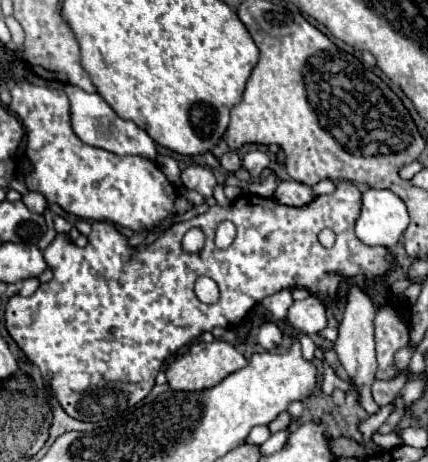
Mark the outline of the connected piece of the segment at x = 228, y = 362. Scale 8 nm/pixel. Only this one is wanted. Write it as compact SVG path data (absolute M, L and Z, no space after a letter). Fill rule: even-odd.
M213 340L213 342L193 342L189 350L181 356L175 358L175 362L167 368L167 380L171 390L185 390L185 392L195 392L195 390L205 390L213 388L219 384L225 376L241 370L247 366L245 356L229 342L225 340Z

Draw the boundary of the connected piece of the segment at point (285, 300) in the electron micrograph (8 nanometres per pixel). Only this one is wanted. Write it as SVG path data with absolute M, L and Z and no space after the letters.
M279 290L277 294L267 296L261 304L263 304L263 308L269 312L271 320L275 320L275 322L285 322L285 320L287 320L287 310L289 310L291 304L293 304L291 290Z

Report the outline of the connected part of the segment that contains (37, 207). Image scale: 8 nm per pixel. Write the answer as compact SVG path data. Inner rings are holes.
M29 192L27 196L23 196L23 204L25 204L27 208L31 208L31 212L43 214L43 212L47 210L47 200L45 200L45 196L39 194L39 192Z

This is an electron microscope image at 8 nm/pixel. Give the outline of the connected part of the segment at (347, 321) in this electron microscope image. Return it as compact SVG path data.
M349 286L345 294L345 314L343 322L339 324L339 338L335 342L335 350L341 358L343 368L353 380L353 386L357 388L357 400L359 406L365 412L377 412L379 406L375 404L371 396L371 386L375 382L375 372L377 372L377 360L375 360L375 340L373 340L373 318L377 314L377 304L375 300L359 286Z

